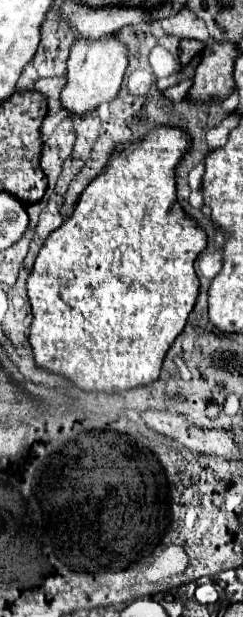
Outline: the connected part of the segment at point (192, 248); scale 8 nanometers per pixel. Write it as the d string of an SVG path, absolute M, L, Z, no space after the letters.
M154 126L140 142L116 146L114 152L110 154L110 162L106 164L104 172L98 174L88 184L88 188L82 192L72 216L66 218L64 224L50 234L50 238L46 238L46 242L42 244L42 250L36 256L32 274L28 276L28 298L30 298L32 314L34 314L28 340L34 350L34 360L40 368L64 374L78 388L96 390L96 392L124 392L134 386L146 386L158 378L166 350L176 340L176 336L184 330L188 314L192 312L192 308L196 304L200 280L194 272L194 260L208 244L206 232L198 226L196 220L192 220L182 210L182 206L176 200L176 174L174 172L190 148L192 148L190 134L186 130L182 130L180 126Z

